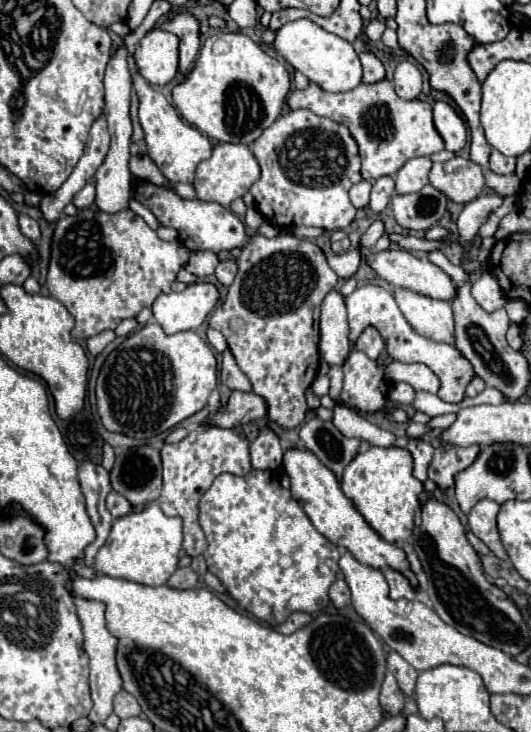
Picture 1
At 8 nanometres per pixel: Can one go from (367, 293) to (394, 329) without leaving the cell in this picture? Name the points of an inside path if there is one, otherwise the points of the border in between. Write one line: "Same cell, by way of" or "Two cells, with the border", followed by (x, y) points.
Same cell, by way of (380, 317)

